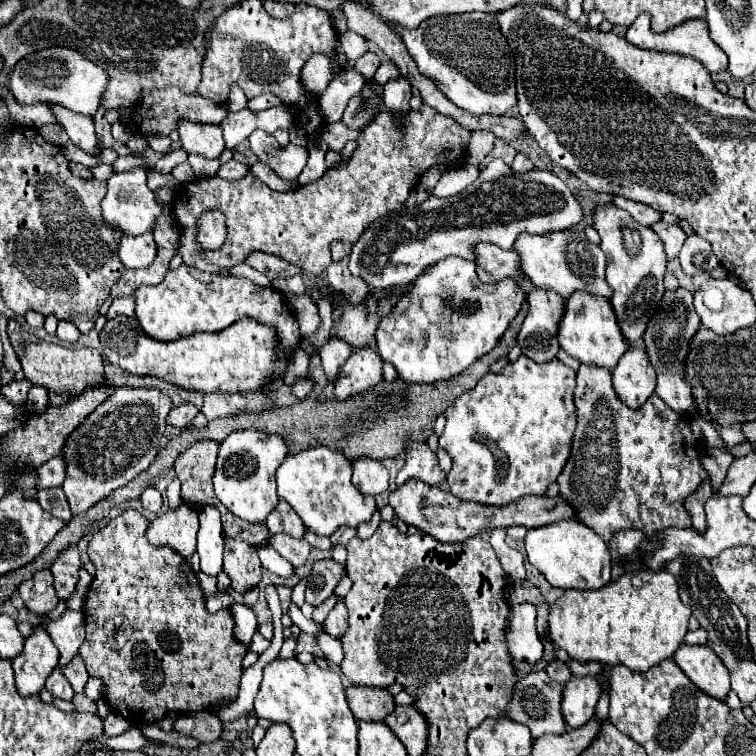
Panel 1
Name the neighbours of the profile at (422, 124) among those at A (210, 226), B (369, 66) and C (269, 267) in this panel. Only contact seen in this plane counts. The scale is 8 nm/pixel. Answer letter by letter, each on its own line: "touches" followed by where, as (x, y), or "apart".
A: touches (226, 228)
B: apart
C: touches (276, 256)

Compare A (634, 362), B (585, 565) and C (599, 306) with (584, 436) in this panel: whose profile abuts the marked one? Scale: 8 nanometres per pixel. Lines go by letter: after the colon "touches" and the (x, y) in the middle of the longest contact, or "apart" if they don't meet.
A: touches (622, 400)
B: touches (592, 530)
C: touches (597, 366)

